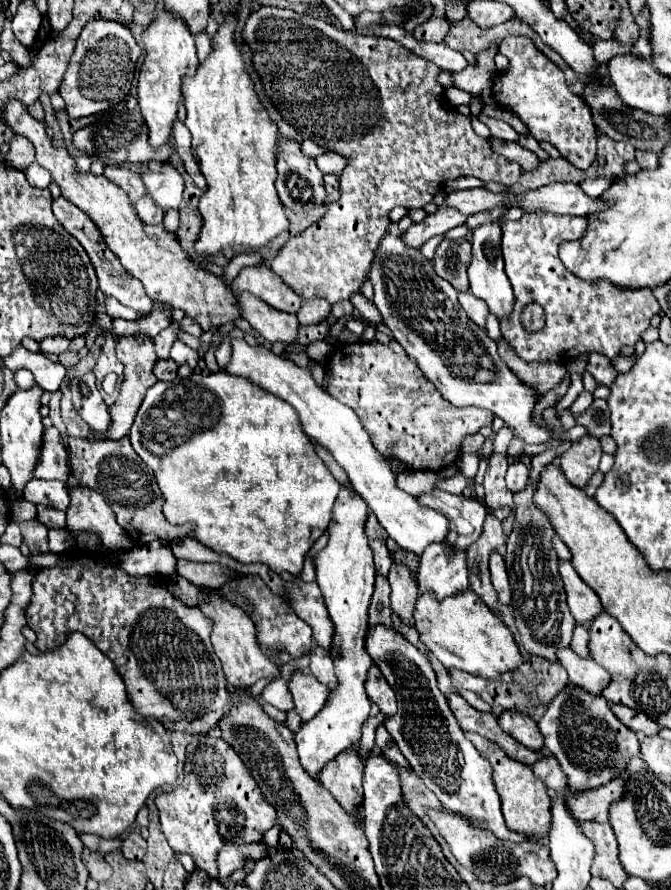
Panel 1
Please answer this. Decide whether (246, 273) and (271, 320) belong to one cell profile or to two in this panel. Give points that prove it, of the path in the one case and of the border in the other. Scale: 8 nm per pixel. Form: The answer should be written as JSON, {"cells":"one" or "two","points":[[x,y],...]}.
{"cells":"two","points":[[237,298],[242,293],[248,292],[271,306],[271,308],[275,308],[275,310],[297,315]]}

